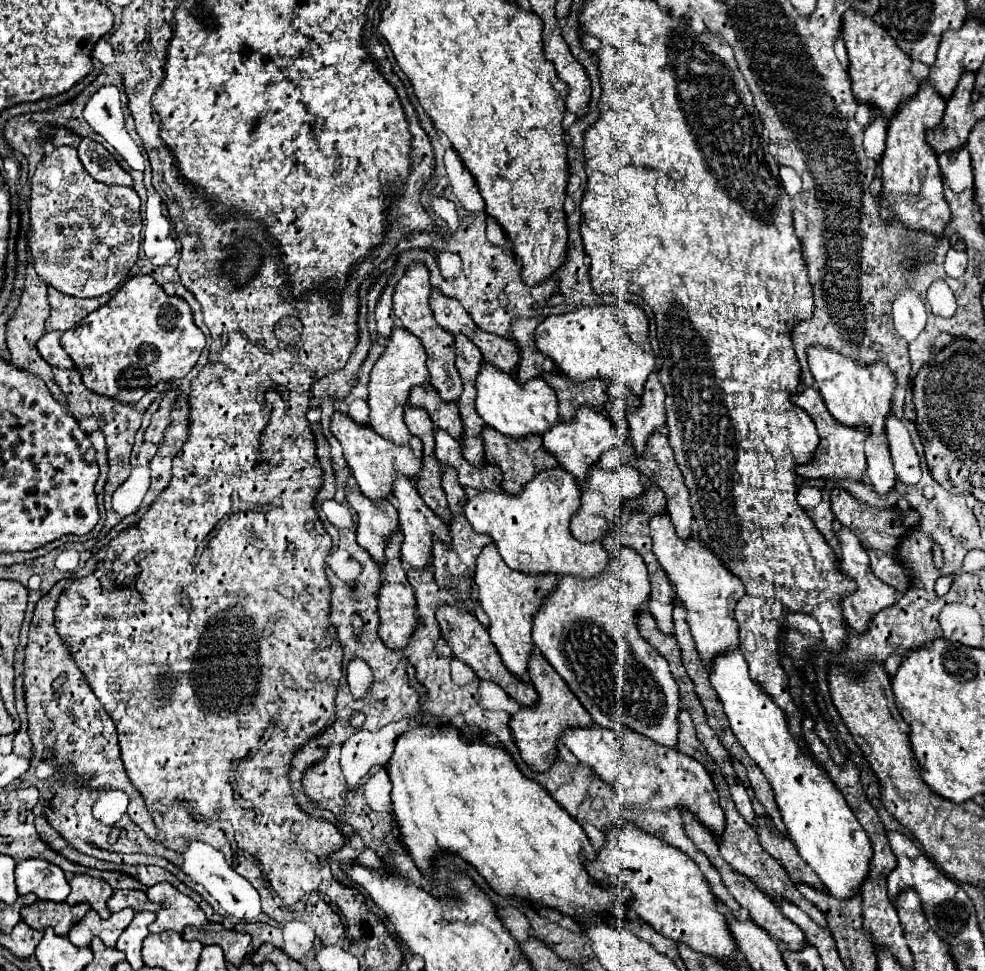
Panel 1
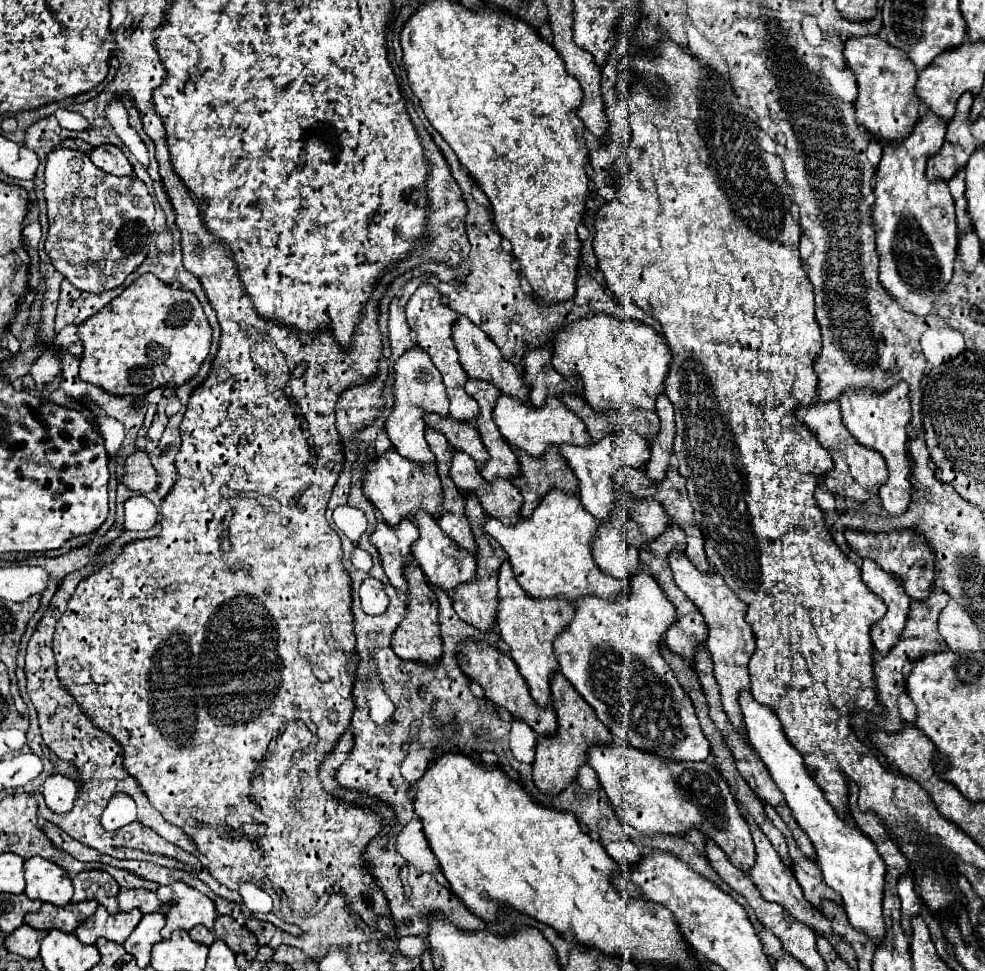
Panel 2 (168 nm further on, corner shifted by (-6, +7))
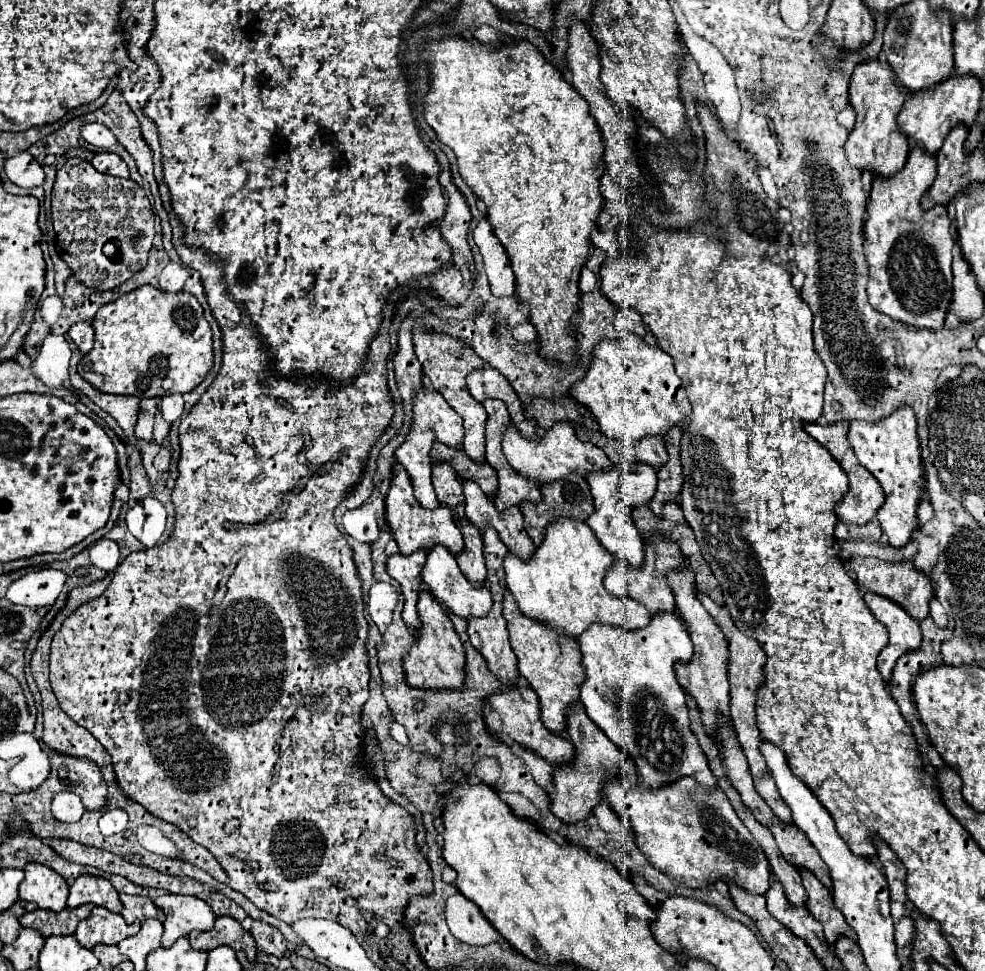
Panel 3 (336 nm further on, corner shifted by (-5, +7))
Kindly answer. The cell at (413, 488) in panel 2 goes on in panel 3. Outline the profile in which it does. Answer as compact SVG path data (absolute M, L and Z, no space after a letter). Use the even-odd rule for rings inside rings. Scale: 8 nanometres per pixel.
M397 468L393 478L391 478L391 486L385 498L385 518L389 522L389 530L391 536L395 538L399 550L403 550L403 554L411 554L413 550L429 550L429 546L435 546L437 542L441 542L443 546L449 546L449 550L453 550L453 554L457 554L457 550L461 550L461 532L457 530L451 510L445 504L439 504L433 510L423 508L417 498L413 496L413 486L411 486L411 478L405 472L405 468Z

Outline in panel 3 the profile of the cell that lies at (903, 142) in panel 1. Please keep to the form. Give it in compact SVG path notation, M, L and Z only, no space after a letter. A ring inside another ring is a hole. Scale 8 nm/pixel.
M921 146L911 148L907 162L901 172L891 178L877 176L873 180L869 204L867 204L867 220L865 220L865 258L869 262L869 302L875 310L889 314L909 326L917 328L941 328L949 302L953 298L951 288L951 260L953 260L953 236L951 236L951 220L947 214L947 206L937 204L929 210L921 208L921 196L933 184L937 174L937 160L933 154L921 150Z

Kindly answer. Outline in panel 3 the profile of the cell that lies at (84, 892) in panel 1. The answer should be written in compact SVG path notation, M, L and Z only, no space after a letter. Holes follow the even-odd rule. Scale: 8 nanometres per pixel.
M83 874L81 878L77 878L69 890L67 906L77 908L81 904L103 906L109 912L121 912L121 908L123 908L113 884L105 878L89 876L89 874Z

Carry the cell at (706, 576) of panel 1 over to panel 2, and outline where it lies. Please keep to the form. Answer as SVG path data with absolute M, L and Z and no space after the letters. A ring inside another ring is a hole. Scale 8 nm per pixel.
M672 552L670 554L670 568L674 572L674 582L678 588L702 610L702 616L708 624L708 640L706 648L714 662L714 676L720 686L722 694L722 706L728 714L728 720L732 726L740 732L740 736L746 740L746 730L742 730L742 710L738 710L738 694L742 690L750 690L750 676L748 676L748 660L756 650L754 632L750 630L748 622L744 620L746 604L738 600L738 596L726 586L720 574L704 574L696 570L696 566L686 558L686 554Z

